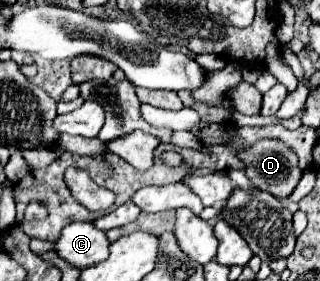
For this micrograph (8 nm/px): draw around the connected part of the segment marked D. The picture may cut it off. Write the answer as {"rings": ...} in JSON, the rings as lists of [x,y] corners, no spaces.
{"rings":[[[265,138],[255,142],[255,146],[249,150],[239,150],[237,156],[241,162],[245,162],[245,174],[249,182],[257,190],[269,192],[275,198],[291,196],[303,176],[297,154],[277,140]]]}

